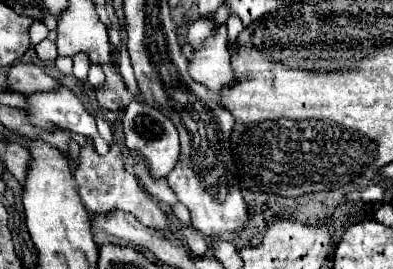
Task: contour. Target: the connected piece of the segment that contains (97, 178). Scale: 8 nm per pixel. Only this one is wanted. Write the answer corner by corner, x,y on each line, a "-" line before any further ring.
91,144
81,148
81,164
75,170
75,180
77,180
79,196
81,196
85,208
89,210
91,216
105,216
113,210
123,210
123,212
133,214
141,224
145,224
149,228
171,232
169,230
171,222
165,216
165,212
157,206
153,196
149,196
145,192
145,188
141,186
137,176
125,170
123,156
121,156
121,150
117,146
113,146
105,156
95,154
95,149

